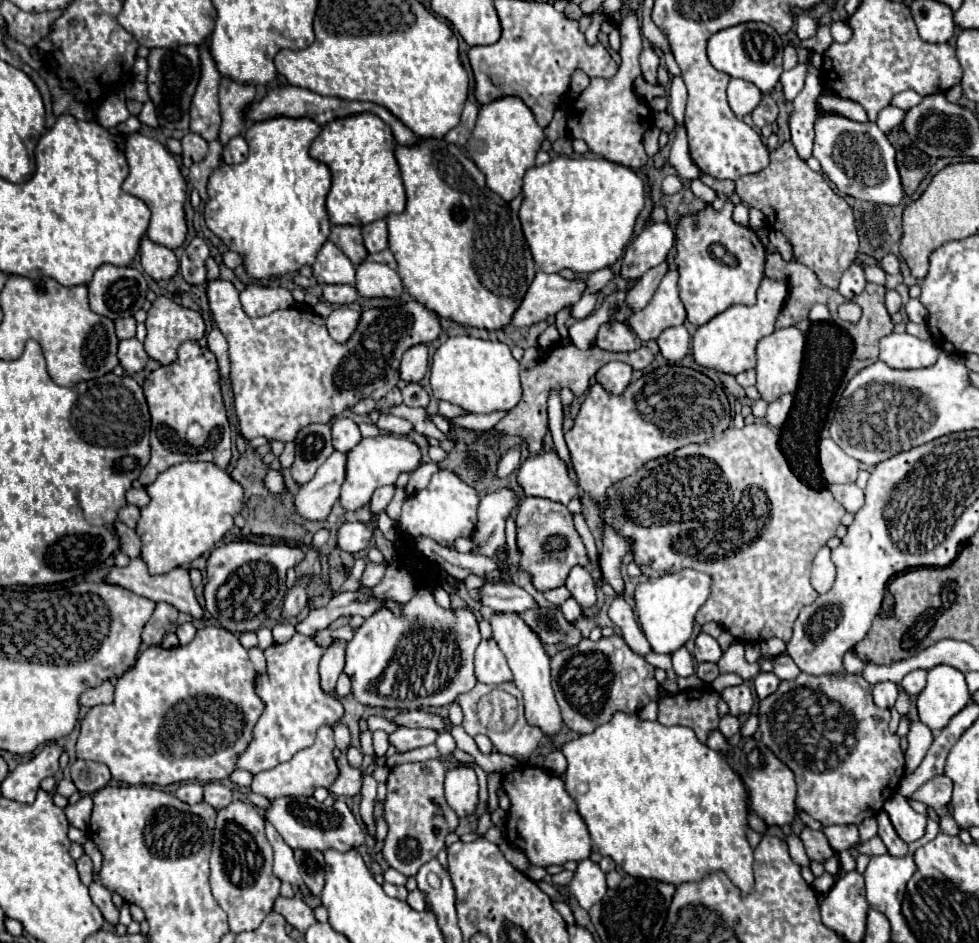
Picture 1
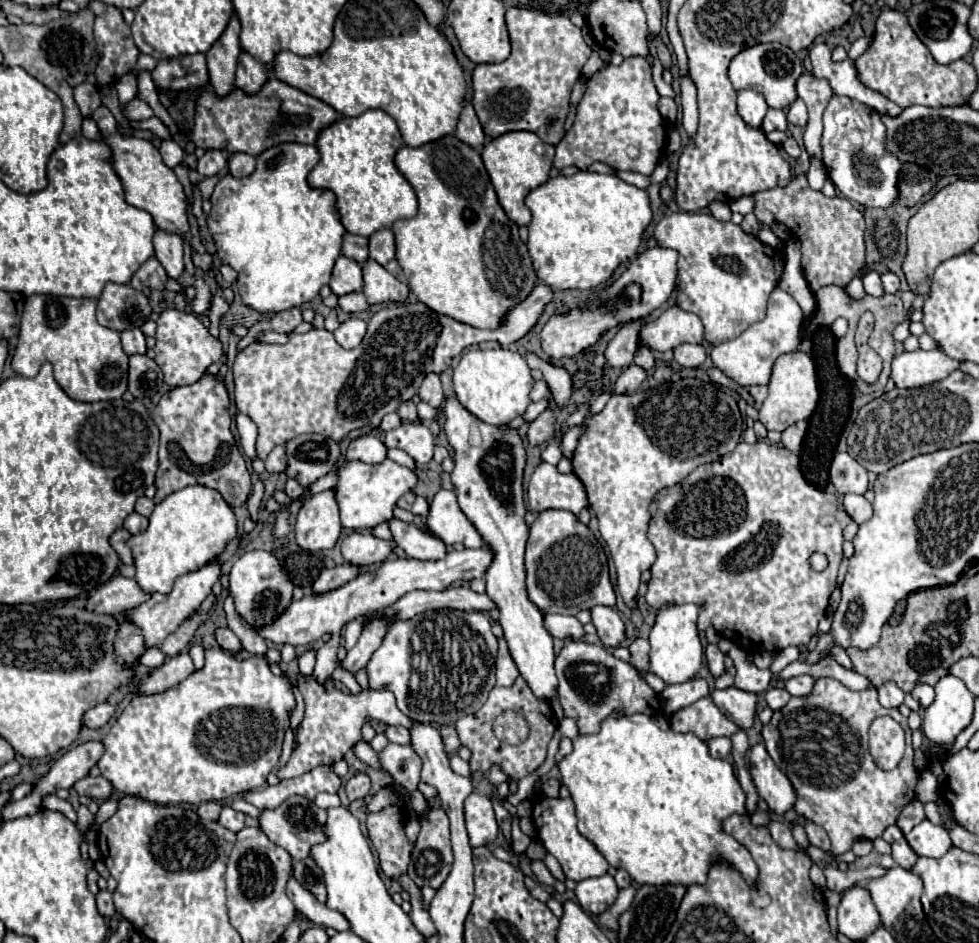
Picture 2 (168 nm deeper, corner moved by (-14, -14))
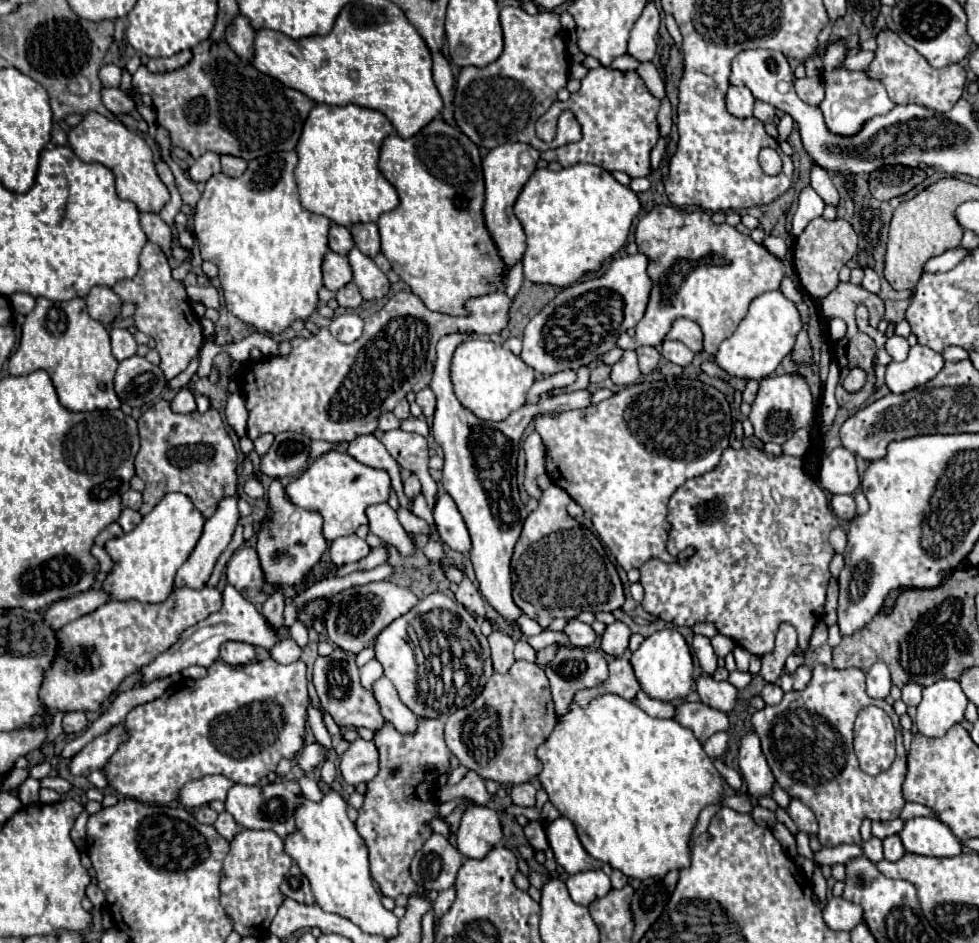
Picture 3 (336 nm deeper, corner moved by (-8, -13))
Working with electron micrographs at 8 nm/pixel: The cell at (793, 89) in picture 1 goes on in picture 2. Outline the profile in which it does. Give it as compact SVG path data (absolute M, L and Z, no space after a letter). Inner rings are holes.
M800 98L790 106L790 110L788 110L788 122L796 124L796 126L806 126L806 122L808 122L808 110L806 110L806 104Z

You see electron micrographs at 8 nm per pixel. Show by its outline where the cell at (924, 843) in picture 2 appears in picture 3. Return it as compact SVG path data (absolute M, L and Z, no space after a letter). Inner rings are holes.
M914 817L906 821L900 831L900 839L908 853L930 857L956 857L962 853L962 845L954 837L948 825L932 817Z

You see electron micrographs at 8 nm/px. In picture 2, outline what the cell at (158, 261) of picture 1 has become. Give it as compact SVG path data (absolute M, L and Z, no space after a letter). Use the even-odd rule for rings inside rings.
M164 230L154 232L154 250L156 258L168 272L172 280L178 280L184 272L184 260L182 260L182 236L170 234Z

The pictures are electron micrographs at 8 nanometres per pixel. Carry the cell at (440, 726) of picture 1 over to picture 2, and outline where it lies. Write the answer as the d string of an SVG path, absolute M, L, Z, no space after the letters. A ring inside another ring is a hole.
M388 726L384 734L394 744L410 744L410 732L404 726Z

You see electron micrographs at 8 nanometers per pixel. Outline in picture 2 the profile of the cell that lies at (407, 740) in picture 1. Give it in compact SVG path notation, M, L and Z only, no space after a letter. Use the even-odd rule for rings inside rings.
M388 744L378 752L380 770L394 778L394 788L400 794L412 792L418 786L418 772L422 768L420 756L410 746Z

